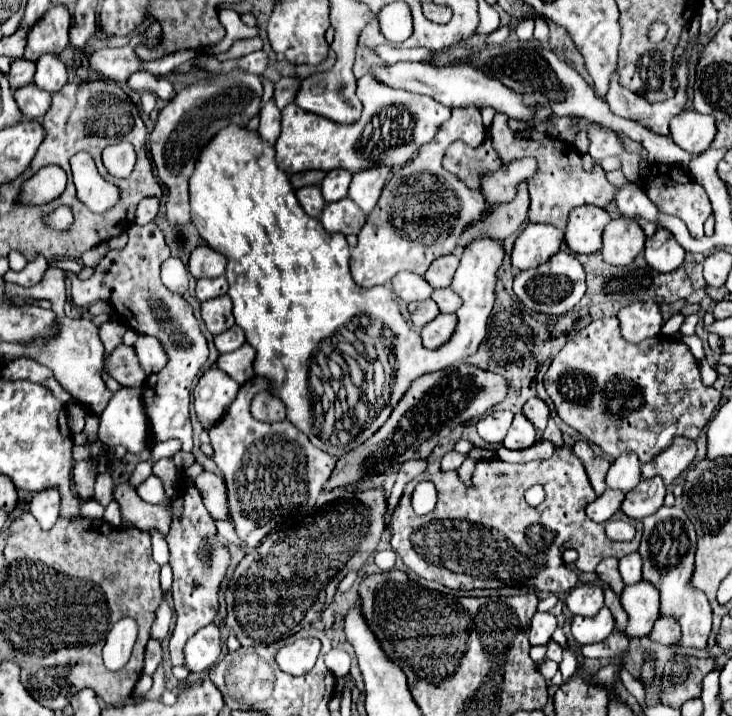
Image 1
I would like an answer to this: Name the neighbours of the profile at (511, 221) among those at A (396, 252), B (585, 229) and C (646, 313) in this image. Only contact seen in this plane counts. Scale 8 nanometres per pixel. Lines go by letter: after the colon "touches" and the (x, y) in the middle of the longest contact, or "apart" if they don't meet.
A: touches (469, 227)
B: apart
C: apart

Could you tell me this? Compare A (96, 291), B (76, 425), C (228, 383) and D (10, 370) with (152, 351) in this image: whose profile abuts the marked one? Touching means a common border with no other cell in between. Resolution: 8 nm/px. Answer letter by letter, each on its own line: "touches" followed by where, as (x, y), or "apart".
A: touches (163, 346)
B: apart
C: apart
D: apart

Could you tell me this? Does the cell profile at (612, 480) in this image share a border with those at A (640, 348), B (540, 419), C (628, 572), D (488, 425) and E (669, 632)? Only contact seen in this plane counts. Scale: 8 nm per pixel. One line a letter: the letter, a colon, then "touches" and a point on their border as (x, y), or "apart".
A: touches (628, 452)
B: apart
C: apart
D: apart
E: apart

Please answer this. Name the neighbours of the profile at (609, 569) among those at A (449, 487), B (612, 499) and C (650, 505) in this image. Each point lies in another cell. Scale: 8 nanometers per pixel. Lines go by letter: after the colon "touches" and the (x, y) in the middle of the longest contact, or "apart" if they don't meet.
A: touches (604, 558)
B: apart
C: apart

